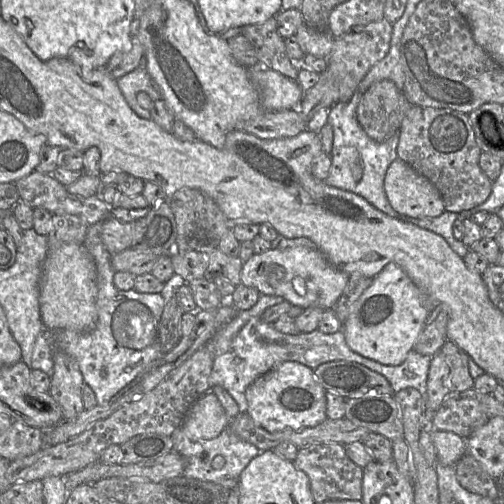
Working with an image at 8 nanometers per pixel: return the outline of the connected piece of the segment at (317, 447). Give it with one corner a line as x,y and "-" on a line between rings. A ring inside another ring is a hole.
320,443
300,448
293,462
308,476
315,503
362,499
363,468
350,460
342,444

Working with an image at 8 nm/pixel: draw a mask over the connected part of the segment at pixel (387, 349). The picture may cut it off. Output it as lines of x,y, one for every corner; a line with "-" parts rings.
390,262
373,278
372,284
352,307
352,312
342,328
346,343
351,350
366,358
384,365
400,365
414,348
429,314
435,306
436,304
430,305
427,297
398,264

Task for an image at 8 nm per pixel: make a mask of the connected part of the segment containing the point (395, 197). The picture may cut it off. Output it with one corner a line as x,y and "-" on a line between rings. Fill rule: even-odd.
399,157
386,172
384,190
392,208
400,214
427,218
437,217
445,211
437,187

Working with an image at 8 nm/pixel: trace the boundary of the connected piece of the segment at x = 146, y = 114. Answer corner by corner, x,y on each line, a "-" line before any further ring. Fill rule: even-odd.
145,56
141,59
136,69
117,80
117,85
129,107
139,117
151,119
150,111
139,105
137,94
139,92
146,92
153,101
163,99
163,97
148,73

